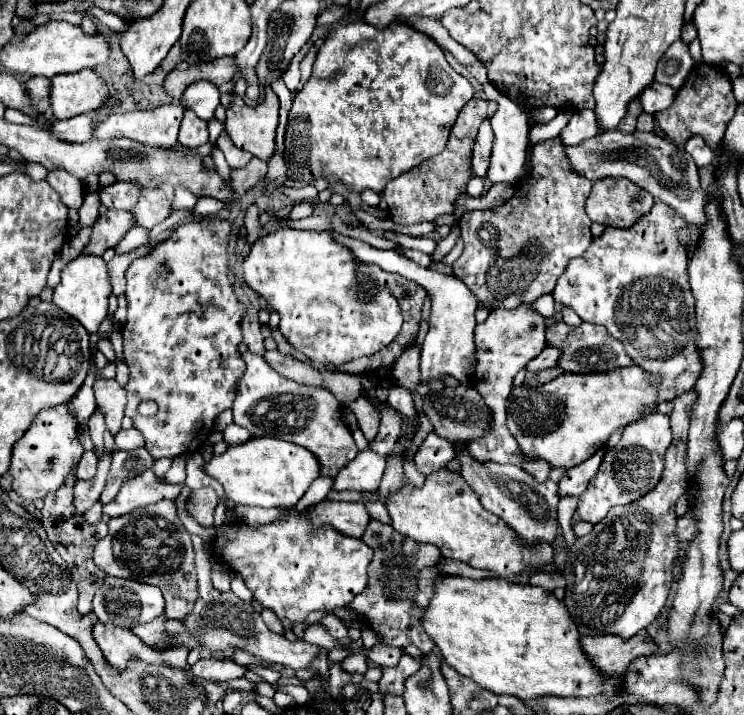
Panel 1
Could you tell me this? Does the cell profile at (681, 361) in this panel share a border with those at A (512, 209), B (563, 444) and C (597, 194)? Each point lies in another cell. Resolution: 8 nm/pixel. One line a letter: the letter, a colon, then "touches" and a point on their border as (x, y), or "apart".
A: touches (568, 263)
B: touches (649, 383)
C: touches (635, 222)

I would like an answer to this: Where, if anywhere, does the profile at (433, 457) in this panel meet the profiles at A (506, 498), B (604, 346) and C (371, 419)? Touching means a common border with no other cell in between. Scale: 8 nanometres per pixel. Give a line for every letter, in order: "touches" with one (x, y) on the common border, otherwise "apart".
A: touches (454, 449)
B: apart
C: apart

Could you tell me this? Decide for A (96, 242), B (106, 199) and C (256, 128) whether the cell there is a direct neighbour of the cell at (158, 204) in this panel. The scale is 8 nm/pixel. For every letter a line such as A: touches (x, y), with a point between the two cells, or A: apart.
A: touches (132, 217)
B: touches (136, 201)
C: apart

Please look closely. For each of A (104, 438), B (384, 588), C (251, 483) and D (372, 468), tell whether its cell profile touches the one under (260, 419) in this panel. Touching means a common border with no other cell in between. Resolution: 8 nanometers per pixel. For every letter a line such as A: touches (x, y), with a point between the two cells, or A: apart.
A: apart
B: apart
C: touches (294, 444)
D: touches (345, 464)

